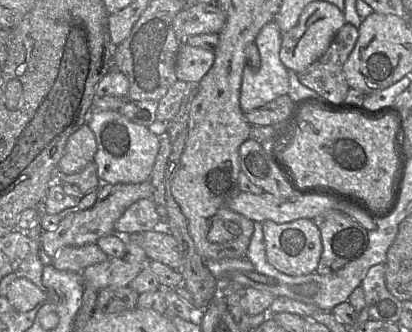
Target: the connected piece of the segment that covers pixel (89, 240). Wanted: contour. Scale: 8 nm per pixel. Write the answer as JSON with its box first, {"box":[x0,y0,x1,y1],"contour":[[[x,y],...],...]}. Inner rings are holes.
{"box":[39,180,153,261],"contour":[[[150,180],[137,184],[102,183],[98,189],[97,200],[91,208],[69,214],[55,230],[41,233],[39,242],[44,258],[51,261],[55,253],[64,246],[96,244],[101,237],[115,233],[115,223],[128,207],[141,199],[151,199],[152,196],[153,186]]]}

